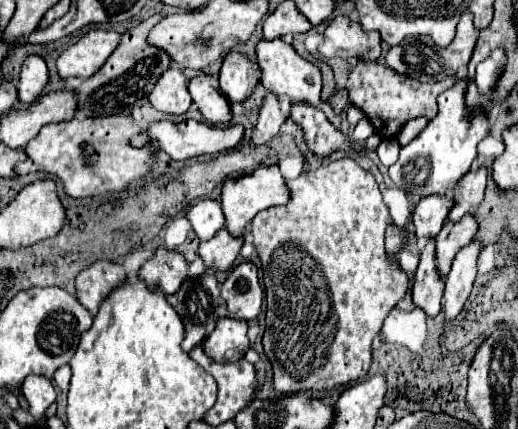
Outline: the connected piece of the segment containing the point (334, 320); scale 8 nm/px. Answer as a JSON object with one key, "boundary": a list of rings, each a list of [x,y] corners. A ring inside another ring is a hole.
{"boundary":[[[344,157],[300,175],[288,187],[292,191],[290,203],[264,209],[252,221],[252,237],[262,261],[268,303],[262,343],[274,371],[272,387],[278,395],[328,391],[362,379],[372,361],[374,337],[380,333],[388,313],[408,291],[406,273],[390,269],[386,259],[384,231],[390,215],[370,171]]]}

